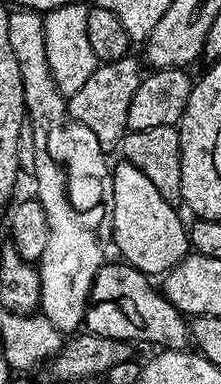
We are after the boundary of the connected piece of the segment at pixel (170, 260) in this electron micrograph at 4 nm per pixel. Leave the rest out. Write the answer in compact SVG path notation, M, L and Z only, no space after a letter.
M122 161L113 168L114 208L112 209L113 246L123 260L147 277L165 276L191 250L187 228L177 215L175 204L160 197L160 189L136 169L136 165Z

